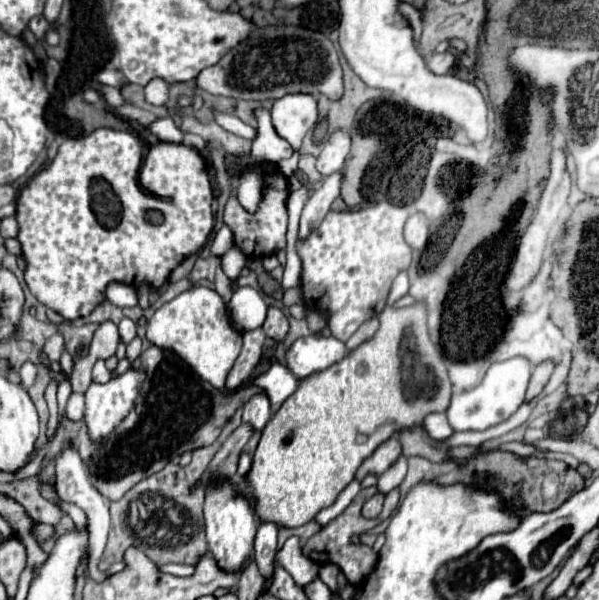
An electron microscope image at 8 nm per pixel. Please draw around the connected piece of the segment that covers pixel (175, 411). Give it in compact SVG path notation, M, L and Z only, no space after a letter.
M155 345L145 349L139 355L139 361L141 367L147 369L147 381L143 383L143 389L151 389L143 395L143 413L159 415L141 415L133 433L129 431L119 435L115 441L105 443L87 461L93 485L111 501L123 497L141 479L161 471L169 461L169 449L173 459L175 453L179 457L185 451L209 447L219 437L223 425L229 421L235 409L245 405L251 393L259 393L259 387L255 385L243 385L237 391L219 391L193 373L181 357Z

